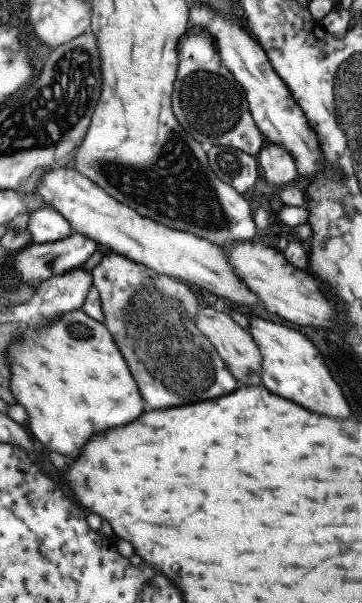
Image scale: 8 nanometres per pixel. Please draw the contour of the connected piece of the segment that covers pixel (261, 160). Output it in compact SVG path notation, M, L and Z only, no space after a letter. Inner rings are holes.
M266 141L258 154L258 165L264 171L264 179L270 186L283 187L298 177L292 155L283 147Z

